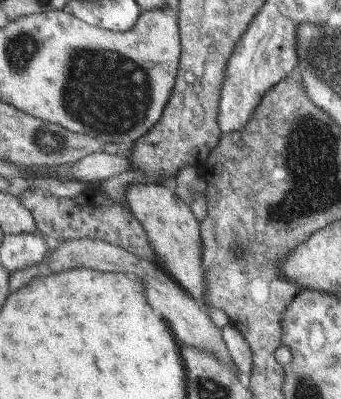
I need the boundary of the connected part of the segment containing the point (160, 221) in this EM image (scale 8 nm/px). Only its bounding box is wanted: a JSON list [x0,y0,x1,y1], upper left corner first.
[126,183,207,299]

